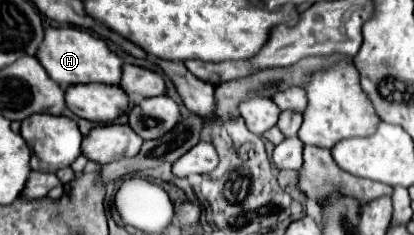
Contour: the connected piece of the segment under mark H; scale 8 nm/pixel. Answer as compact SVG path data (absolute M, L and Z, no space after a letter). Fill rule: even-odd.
M48 27L46 39L42 41L42 53L38 53L38 57L42 59L42 67L46 67L46 73L64 89L80 83L120 85L122 79L122 65L124 65L122 57L112 53L104 39L94 37L78 27L62 27L62 29Z

